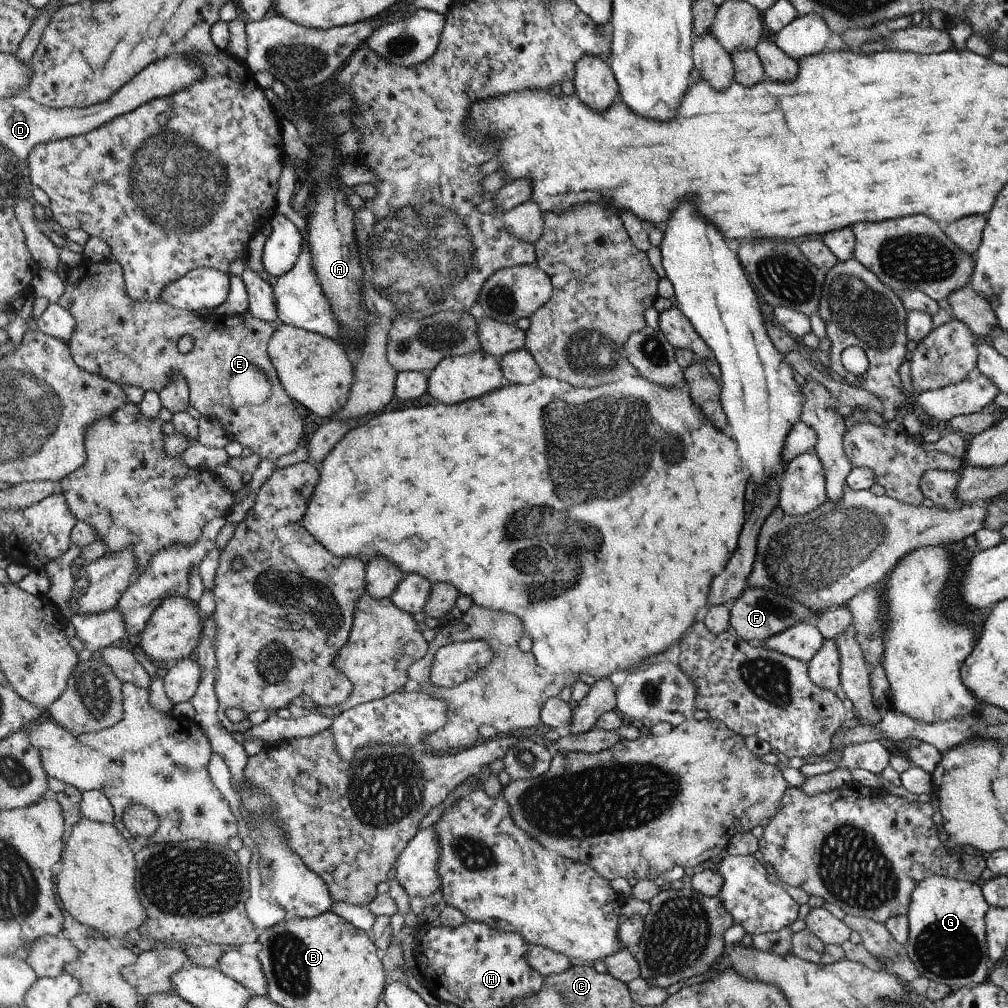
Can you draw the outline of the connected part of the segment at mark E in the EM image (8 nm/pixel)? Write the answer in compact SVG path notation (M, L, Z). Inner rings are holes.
M111 259L104 263L83 261L68 271L65 291L57 302L74 316L76 330L70 340L73 361L87 370L113 383L138 386L145 391L159 393L172 379L184 377L189 386L189 402L201 416L221 422L230 441L236 440L243 447L253 450L261 460L276 461L298 448L304 424L291 395L284 390L269 354L270 340L275 334L272 324L254 318L249 312L237 317L196 317L191 311L169 306L162 301L135 301L126 291L123 267ZM190 334L193 348L186 354L178 351L178 340Z

